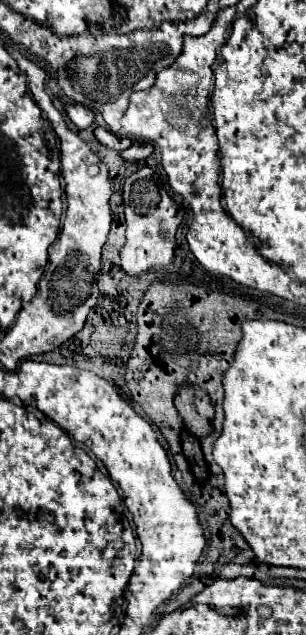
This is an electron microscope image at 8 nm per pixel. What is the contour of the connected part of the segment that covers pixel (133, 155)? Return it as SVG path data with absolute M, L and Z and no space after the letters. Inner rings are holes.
M134 143L130 149L126 149L122 153L122 157L126 161L144 161L146 157L150 157L152 153L152 145L150 143Z

